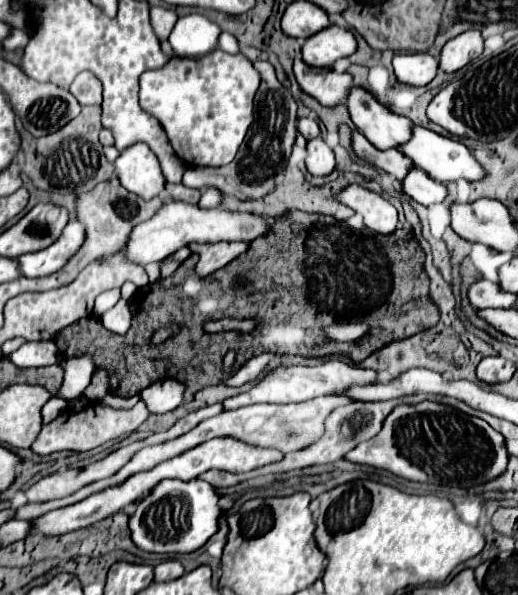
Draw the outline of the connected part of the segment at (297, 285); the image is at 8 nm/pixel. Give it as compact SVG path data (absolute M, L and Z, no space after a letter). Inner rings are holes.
M289 211L283 217L277 217L270 226L267 234L253 243L249 243L249 249L231 261L227 267L219 269L217 273L201 279L195 273L195 265L199 260L197 254L191 254L177 269L177 273L169 279L159 279L149 285L147 292L138 291L133 296L130 309L133 313L131 329L127 335L117 335L105 329L97 317L89 316L89 319L77 321L75 325L63 329L59 337L55 339L57 349L63 357L77 357L77 355L93 355L95 365L99 369L109 371L111 379L111 393L119 397L133 397L141 393L149 383L155 383L159 379L171 377L179 379L187 385L189 393L197 393L203 387L217 385L223 377L229 377L231 373L223 371L223 357L227 351L237 353L237 361L233 365L233 373L251 357L261 353L287 353L287 355L305 355L305 357L325 357L333 353L349 355L353 361L365 361L371 353L377 349L389 345L391 341L399 341L405 337L413 337L421 333L423 329L431 329L439 323L439 307L429 297L429 275L425 273L425 253L421 251L419 241L413 237L411 231L395 231L393 239L389 235L379 233L361 233L353 231L345 225L341 225L331 215L313 215L303 211ZM221 317L237 317L237 319L257 319L257 327L251 333L215 333L207 335L203 333L203 323L211 319ZM169 321L179 323L181 328L176 336L159 344L150 343L151 335L155 329L167 325ZM337 321L365 321L371 325L371 333L363 339L359 339L361 345L337 345L331 341L325 341L323 327L337 323Z

